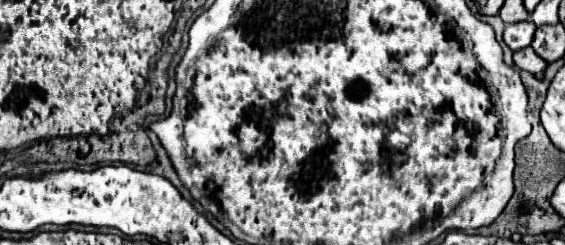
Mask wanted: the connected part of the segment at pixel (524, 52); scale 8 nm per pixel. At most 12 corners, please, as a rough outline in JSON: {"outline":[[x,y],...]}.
{"outline":[[532,47],[514,53],[514,65],[540,75],[548,63]]}

